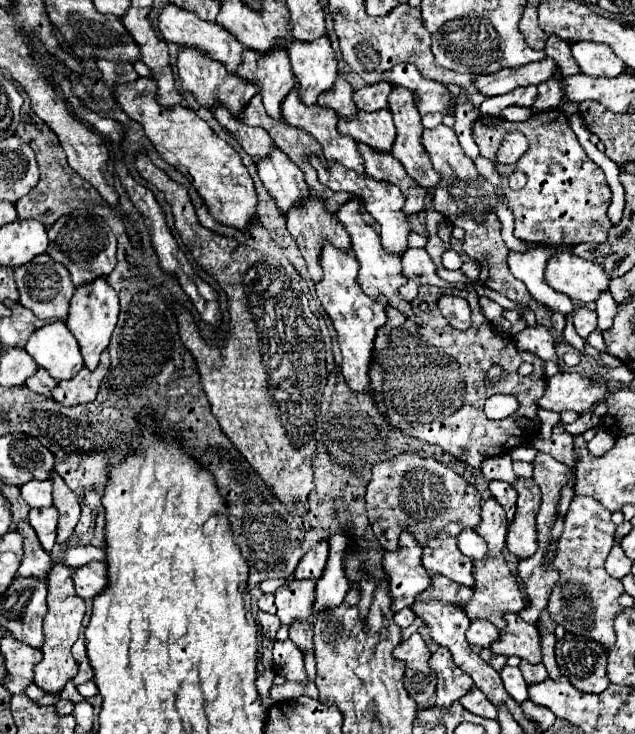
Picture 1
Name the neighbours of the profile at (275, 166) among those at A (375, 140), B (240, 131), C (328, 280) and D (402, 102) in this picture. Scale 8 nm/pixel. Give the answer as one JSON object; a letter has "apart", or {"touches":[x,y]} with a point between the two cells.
{"A":"apart","B":{"touches":[266,155]},"C":"apart","D":"apart"}

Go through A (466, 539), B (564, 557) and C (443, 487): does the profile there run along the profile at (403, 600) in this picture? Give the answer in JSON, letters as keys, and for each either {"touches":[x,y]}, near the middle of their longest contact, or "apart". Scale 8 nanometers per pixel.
{"A":"apart","B":"apart","C":{"touches":[416,543]}}

